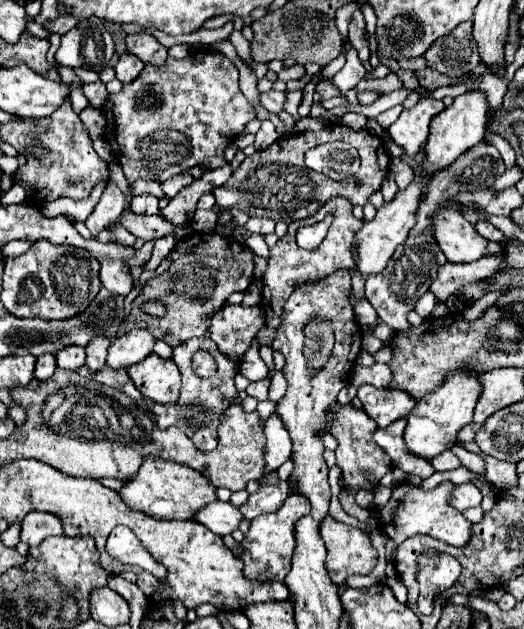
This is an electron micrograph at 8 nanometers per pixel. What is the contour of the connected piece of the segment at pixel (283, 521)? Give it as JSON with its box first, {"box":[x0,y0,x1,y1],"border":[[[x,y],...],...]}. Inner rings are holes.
{"box":[241,494,311,584],"border":[[[289,494],[285,504],[277,512],[261,514],[253,518],[249,532],[245,534],[245,540],[241,542],[245,550],[241,554],[241,560],[245,562],[243,576],[247,576],[249,580],[259,580],[259,582],[279,580],[285,584],[285,576],[291,570],[291,552],[295,550],[295,520],[307,516],[309,510],[311,510],[311,504],[307,504],[305,496]]]}

